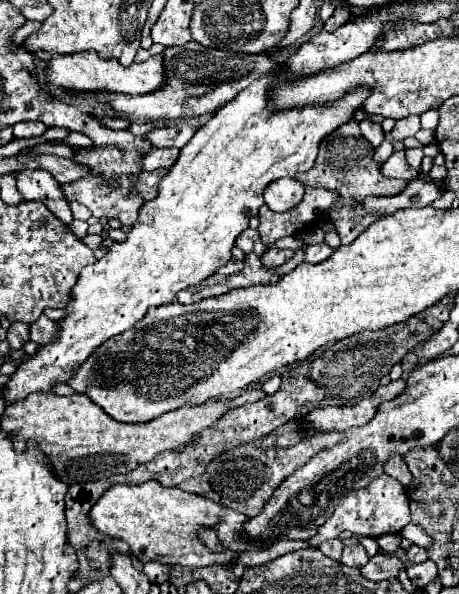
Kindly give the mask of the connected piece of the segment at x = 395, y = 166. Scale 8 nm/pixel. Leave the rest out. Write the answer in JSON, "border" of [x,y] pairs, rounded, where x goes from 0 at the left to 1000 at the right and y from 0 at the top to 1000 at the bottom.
{"border":[[[861,254],[834,278],[830,278],[830,291],[843,298],[869,298],[882,305],[904,301],[913,291],[904,285],[895,285],[882,271],[882,254]]]}

